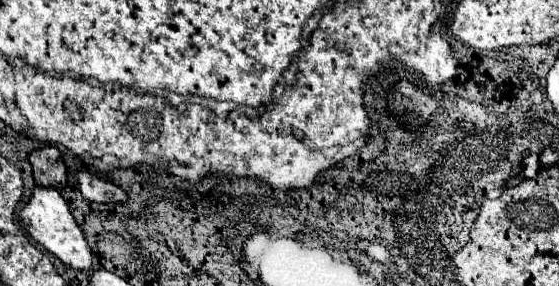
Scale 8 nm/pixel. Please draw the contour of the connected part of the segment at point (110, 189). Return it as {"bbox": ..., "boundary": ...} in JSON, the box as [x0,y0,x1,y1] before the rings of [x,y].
{"bbox":[76,169,126,203],"boundary":[[[78,169],[76,183],[78,183],[80,193],[88,201],[98,201],[98,203],[124,203],[126,201],[126,193],[120,187],[116,187],[114,183],[100,179],[88,171]]]}

